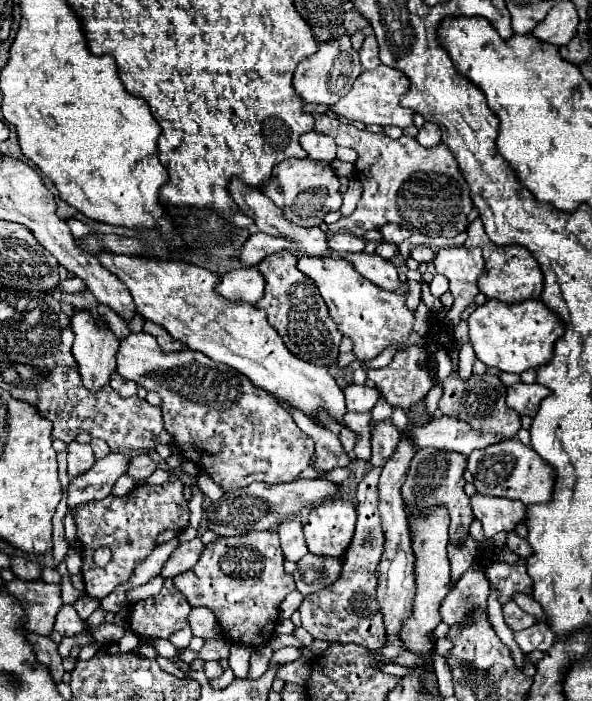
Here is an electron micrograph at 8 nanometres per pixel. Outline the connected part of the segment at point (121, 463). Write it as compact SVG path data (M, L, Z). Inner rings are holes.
M110 453L108 457L98 459L90 471L74 477L68 485L68 491L66 491L68 507L74 509L80 503L88 503L88 501L108 497L116 479L120 475L124 475L126 463L128 463L126 455Z

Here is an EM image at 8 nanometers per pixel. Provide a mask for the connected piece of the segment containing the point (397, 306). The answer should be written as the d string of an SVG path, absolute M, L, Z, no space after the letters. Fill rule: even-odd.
M298 257L296 267L310 277L322 299L328 305L330 317L336 321L342 335L354 341L354 353L360 361L370 361L378 357L390 343L402 347L410 335L414 313L408 311L406 299L398 299L398 295L390 295L390 291L382 291L372 281L362 277L352 263L342 257Z

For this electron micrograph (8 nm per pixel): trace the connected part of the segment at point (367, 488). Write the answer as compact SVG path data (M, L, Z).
M374 467L356 487L356 513L358 523L354 537L346 549L344 563L340 577L326 589L306 595L300 605L300 619L302 627L314 637L328 643L356 643L366 649L382 649L386 647L386 627L382 613L378 609L376 601L376 567L380 563L382 551L384 551L384 533L380 525L380 513L378 513L378 477L380 467Z

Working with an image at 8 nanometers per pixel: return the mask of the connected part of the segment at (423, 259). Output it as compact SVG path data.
M420 245L420 247L414 247L414 249L412 249L410 257L416 259L418 263L428 263L428 261L434 259L434 251L428 249L428 247L424 247L424 245Z

